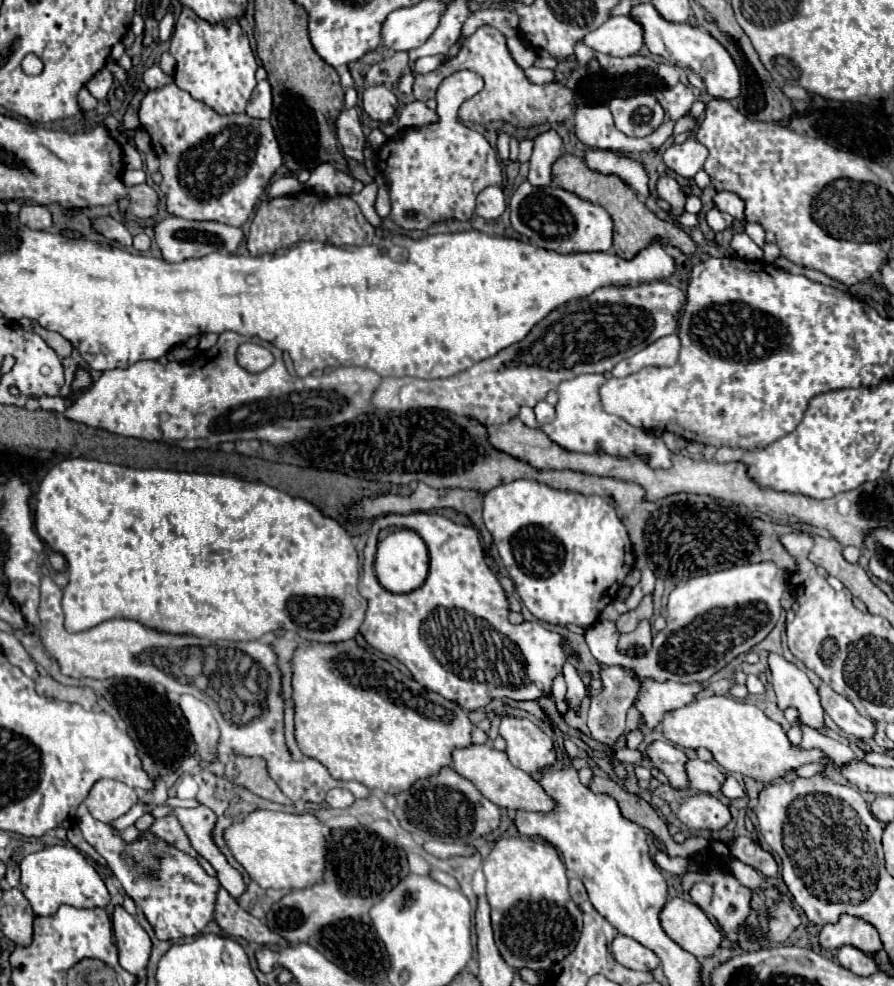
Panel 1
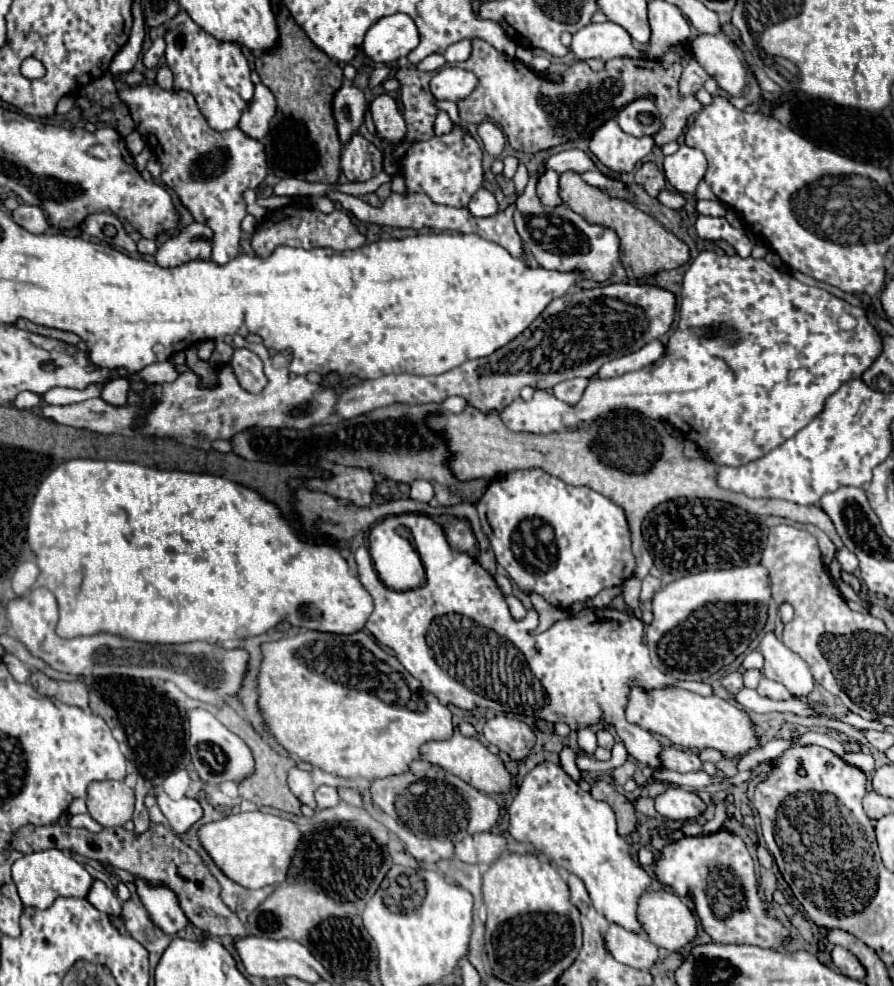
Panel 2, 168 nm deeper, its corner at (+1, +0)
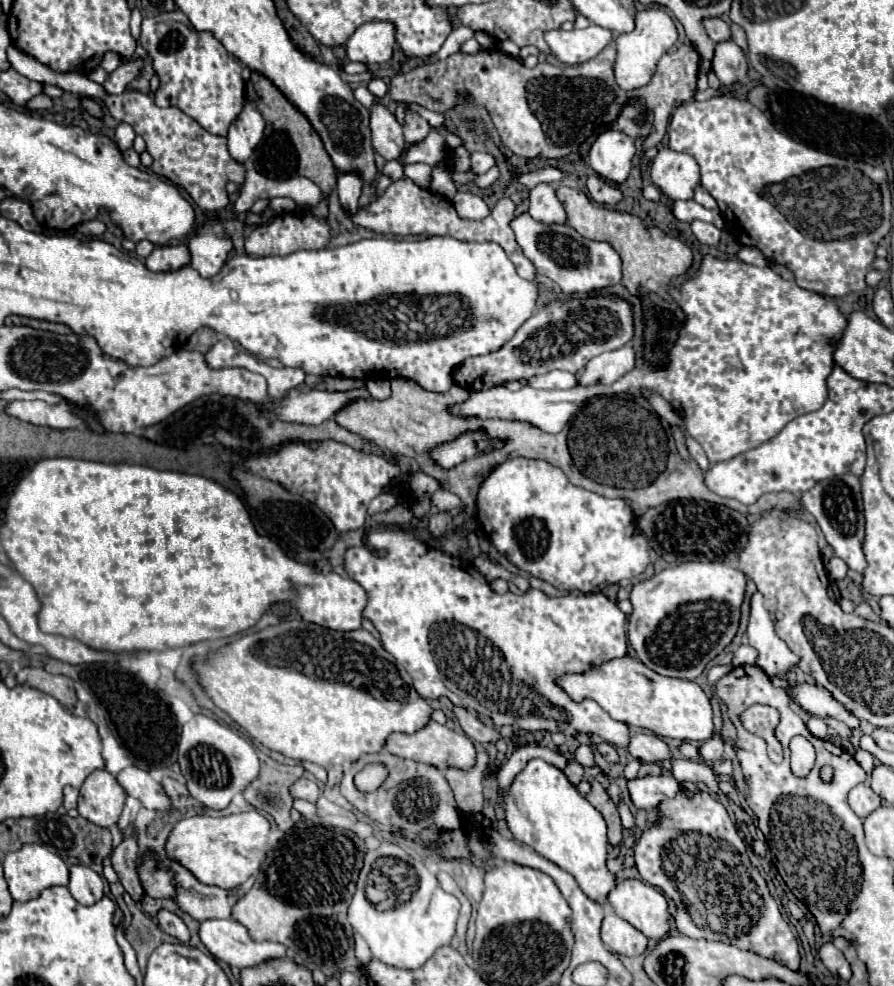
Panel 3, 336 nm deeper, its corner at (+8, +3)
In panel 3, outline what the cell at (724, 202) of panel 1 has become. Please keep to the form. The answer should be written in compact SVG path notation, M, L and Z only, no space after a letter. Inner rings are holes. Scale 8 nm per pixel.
M688 199L688 201L674 201L672 205L672 215L678 219L678 221L684 221L684 223L692 223L696 219L700 221L706 221L706 223L712 223L712 211L704 209L702 205L698 205L696 201Z

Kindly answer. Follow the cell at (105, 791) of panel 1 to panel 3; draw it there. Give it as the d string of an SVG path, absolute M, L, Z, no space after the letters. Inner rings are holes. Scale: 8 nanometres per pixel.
M92 771L84 781L78 797L78 813L98 827L112 827L118 823L126 801L126 791L108 771Z

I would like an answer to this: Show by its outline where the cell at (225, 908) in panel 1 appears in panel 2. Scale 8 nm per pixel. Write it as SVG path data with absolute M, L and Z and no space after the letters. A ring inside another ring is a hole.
M29 824L29 826L23 826L13 836L13 846L21 850L23 854L31 854L35 850L57 848L57 850L67 850L67 852L79 852L97 862L109 862L115 868L123 868L135 876L149 880L151 884L169 886L177 894L185 916L197 928L213 936L241 938L247 934L239 916L225 906L221 898L221 886L217 878L209 872L203 858L191 846L187 846L171 828L165 828L163 824L151 824L143 834L137 834L133 830L129 832L119 826L103 828L103 832L93 834L83 828L69 828L69 826L59 826L59 824L49 824L49 826Z

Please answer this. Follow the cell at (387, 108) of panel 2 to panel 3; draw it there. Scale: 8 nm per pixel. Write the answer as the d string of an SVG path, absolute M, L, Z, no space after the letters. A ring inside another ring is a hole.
M376 105L372 109L370 129L372 129L372 143L376 153L380 153L386 161L394 161L402 157L402 153L406 151L402 125L384 105Z

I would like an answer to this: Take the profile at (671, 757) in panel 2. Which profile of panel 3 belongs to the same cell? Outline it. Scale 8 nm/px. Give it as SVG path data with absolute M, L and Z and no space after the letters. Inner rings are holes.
M634 733L628 741L628 753L642 763L660 763L672 759L670 747L654 733Z

